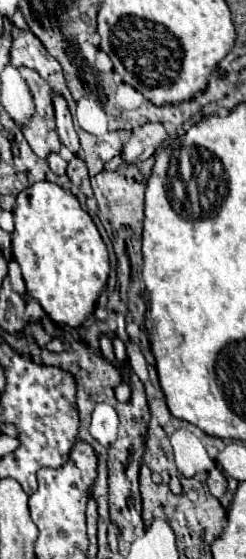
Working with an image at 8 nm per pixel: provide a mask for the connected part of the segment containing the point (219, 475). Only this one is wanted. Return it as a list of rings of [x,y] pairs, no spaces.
[[[214,465],[214,469],[210,469],[208,487],[210,487],[210,493],[212,493],[214,497],[218,497],[218,499],[224,495],[224,491],[226,491],[226,487],[228,487],[228,479],[226,479],[226,475],[222,473],[222,469],[220,469],[218,465]]]

